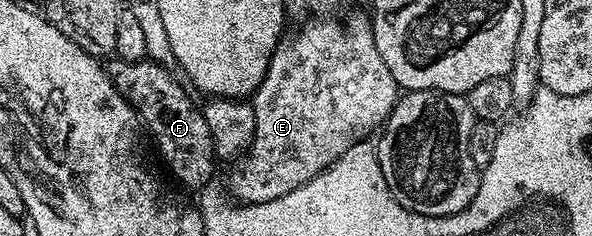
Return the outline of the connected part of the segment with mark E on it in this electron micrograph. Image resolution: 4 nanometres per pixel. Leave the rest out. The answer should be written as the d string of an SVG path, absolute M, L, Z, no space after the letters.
M354 16L342 29L333 28L326 18L314 18L288 40L279 43L260 86L254 91L256 134L250 151L233 165L234 173L230 176L229 191L248 204L284 198L284 194L292 194L292 190L316 178L341 159L353 144L369 137L366 135L374 127L385 125L400 99L396 78L392 78L380 50L376 50L374 29L367 17L365 20L362 16Z

